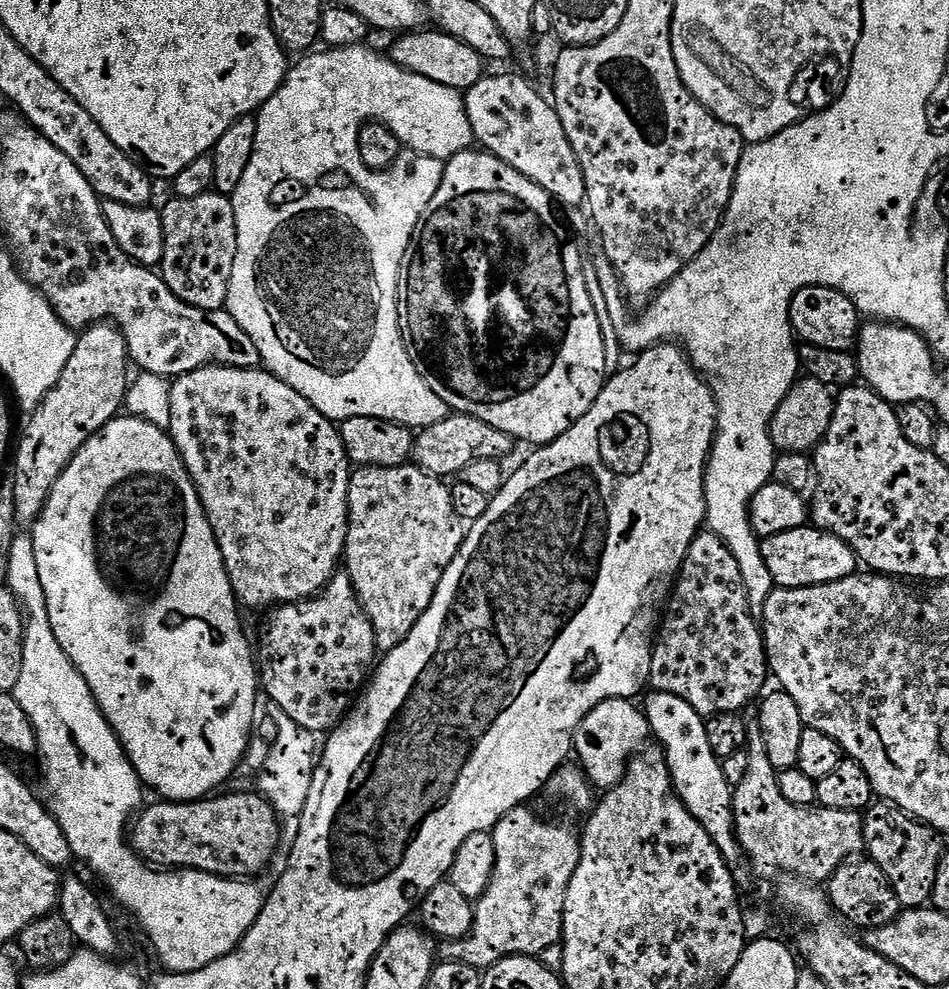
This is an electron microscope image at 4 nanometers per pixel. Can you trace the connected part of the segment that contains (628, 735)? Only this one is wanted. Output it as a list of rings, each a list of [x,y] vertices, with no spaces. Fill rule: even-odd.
[[[631,699],[602,702],[584,716],[575,730],[574,756],[580,759],[579,767],[593,789],[607,790],[620,783],[632,757],[649,743],[648,719],[637,705],[635,708],[632,704],[635,703]]]

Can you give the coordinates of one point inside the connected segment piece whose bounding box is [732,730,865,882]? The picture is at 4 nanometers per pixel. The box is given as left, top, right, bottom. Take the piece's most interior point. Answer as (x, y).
(810, 844)

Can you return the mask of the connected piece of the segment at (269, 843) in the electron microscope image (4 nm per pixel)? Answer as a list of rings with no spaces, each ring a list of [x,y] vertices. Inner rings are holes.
[[[255,791],[220,795],[191,802],[156,802],[160,804],[145,807],[130,828],[132,851],[145,864],[160,870],[209,872],[225,878],[259,877],[271,864],[278,846],[279,818]]]

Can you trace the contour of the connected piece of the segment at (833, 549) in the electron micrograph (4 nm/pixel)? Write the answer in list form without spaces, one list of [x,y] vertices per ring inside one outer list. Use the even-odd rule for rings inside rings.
[[[805,526],[798,530],[786,530],[782,534],[761,539],[762,559],[770,578],[777,588],[805,588],[838,582],[847,576],[857,575],[858,561],[854,550],[842,538],[822,528]]]

